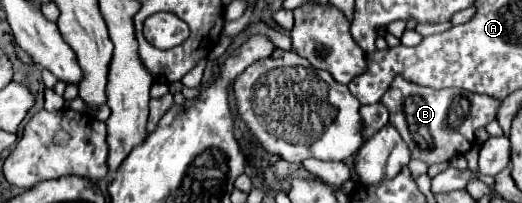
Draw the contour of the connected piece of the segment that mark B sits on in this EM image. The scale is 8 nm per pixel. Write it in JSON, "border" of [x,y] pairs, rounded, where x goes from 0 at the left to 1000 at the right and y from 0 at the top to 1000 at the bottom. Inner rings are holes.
{"border":[[[759,374],[751,394],[732,502],[747,552],[747,611],[762,631],[766,670],[785,719],[789,768],[820,808],[854,798],[897,749],[908,700],[908,650],[943,601],[958,532],[958,493],[931,463],[908,463],[881,433],[831,443],[785,404],[774,374]]]}

